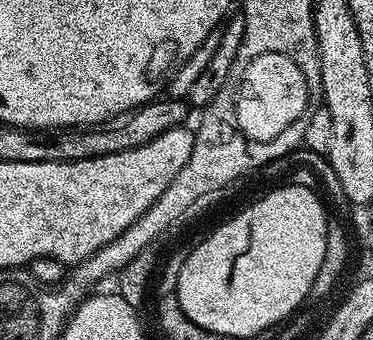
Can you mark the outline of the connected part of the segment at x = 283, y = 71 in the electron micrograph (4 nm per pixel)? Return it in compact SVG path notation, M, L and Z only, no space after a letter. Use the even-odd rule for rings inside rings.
M268 52L264 56L256 56L256 60L252 60L248 68L244 68L244 76L238 81L238 93L234 96L234 115L240 124L240 132L244 132L246 138L252 142L267 142L280 136L280 132L284 132L284 128L292 123L303 121L310 98L312 91L304 84L304 72L300 72L300 68L296 68L296 64L288 60L288 56Z

